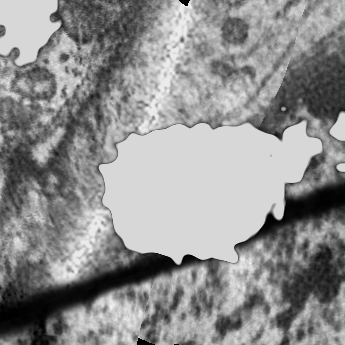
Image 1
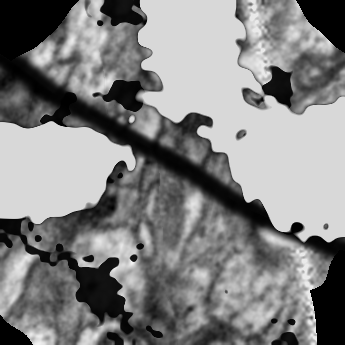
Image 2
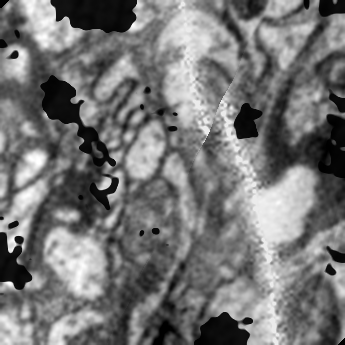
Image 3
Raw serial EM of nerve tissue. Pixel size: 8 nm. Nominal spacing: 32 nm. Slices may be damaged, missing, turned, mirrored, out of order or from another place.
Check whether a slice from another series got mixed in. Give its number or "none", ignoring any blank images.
1

